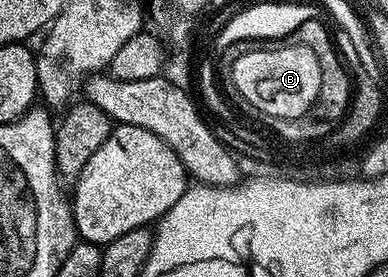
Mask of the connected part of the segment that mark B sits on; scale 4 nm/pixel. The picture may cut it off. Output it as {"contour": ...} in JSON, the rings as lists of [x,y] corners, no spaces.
{"contour":[[[288,42],[283,46],[263,46],[242,54],[234,62],[231,79],[239,98],[248,102],[252,108],[277,118],[296,119],[309,115],[320,99],[322,66],[318,66],[314,50]]]}

